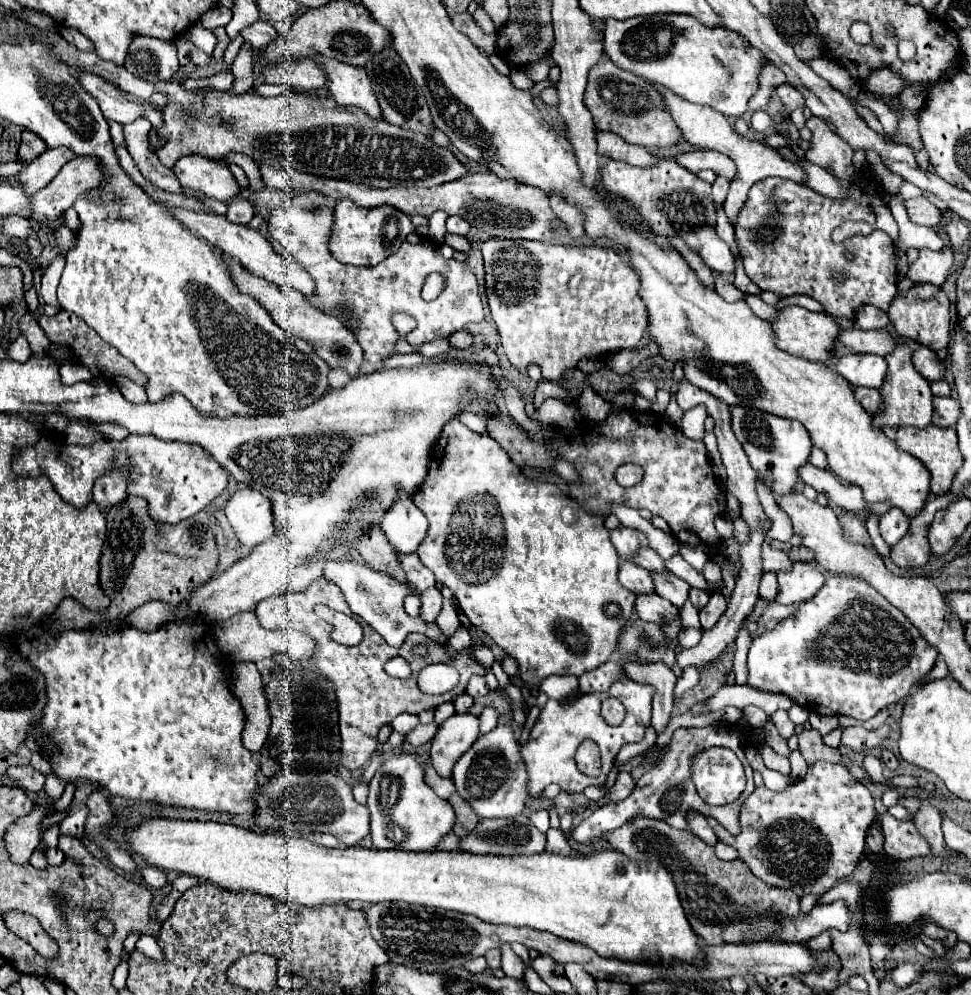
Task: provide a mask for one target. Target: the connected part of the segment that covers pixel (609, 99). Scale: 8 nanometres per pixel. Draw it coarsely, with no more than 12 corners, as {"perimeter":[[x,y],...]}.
{"perimeter":[[607,58],[589,70],[595,128],[649,150],[683,138],[659,90]]}

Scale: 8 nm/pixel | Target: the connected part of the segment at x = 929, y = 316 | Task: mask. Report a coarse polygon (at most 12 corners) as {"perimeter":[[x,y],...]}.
{"perimeter":[[931,284],[897,292],[889,322],[933,350],[949,344],[949,300]]}

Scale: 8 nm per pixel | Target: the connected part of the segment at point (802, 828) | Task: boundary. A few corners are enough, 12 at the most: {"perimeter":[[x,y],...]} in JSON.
{"perimeter":[[845,766],[745,798],[739,860],[821,896],[857,866],[875,818]]}

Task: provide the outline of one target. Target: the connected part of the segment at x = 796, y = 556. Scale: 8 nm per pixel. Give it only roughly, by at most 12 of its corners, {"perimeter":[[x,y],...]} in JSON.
{"perimeter":[[795,546],[789,550],[793,562],[815,564],[815,552],[805,546]]}

